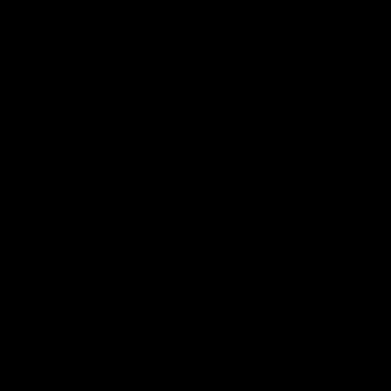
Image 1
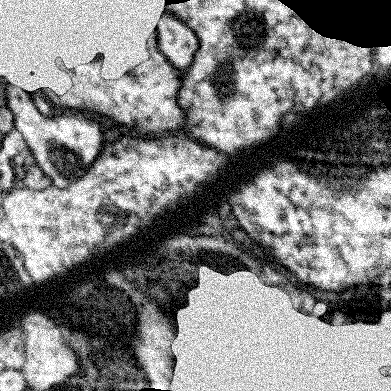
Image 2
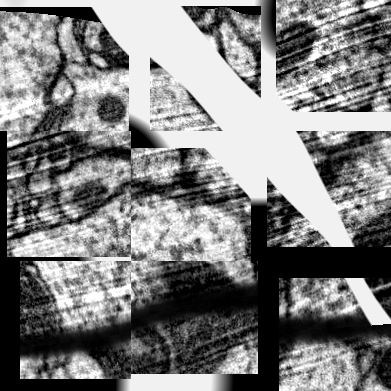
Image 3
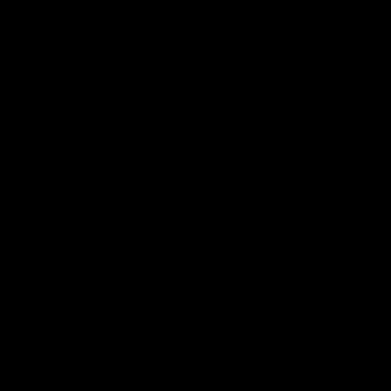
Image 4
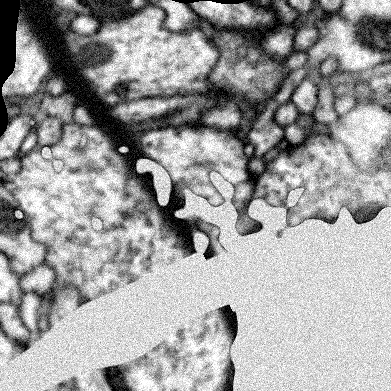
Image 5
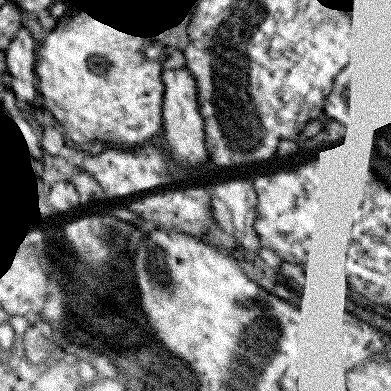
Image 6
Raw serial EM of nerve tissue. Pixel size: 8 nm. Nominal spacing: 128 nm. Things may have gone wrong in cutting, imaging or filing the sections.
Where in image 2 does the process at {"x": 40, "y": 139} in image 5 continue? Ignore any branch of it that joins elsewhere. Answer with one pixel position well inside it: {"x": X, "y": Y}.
{"x": 37, "y": 180}

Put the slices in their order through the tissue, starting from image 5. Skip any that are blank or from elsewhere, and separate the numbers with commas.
5, 3, 2, 6

